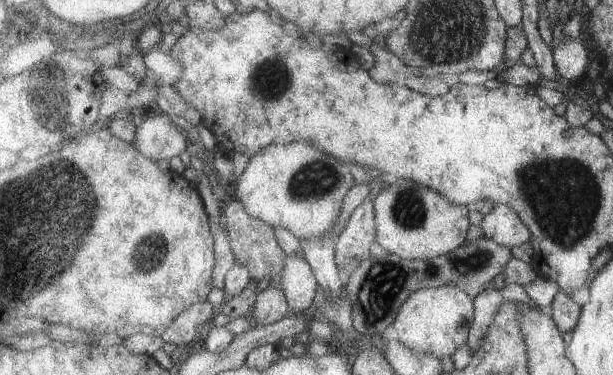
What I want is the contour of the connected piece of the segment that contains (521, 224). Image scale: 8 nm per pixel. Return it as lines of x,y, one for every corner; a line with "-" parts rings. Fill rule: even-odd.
508,203
495,204
492,211
484,216
480,227
488,238
509,248
531,242
534,238
525,220

